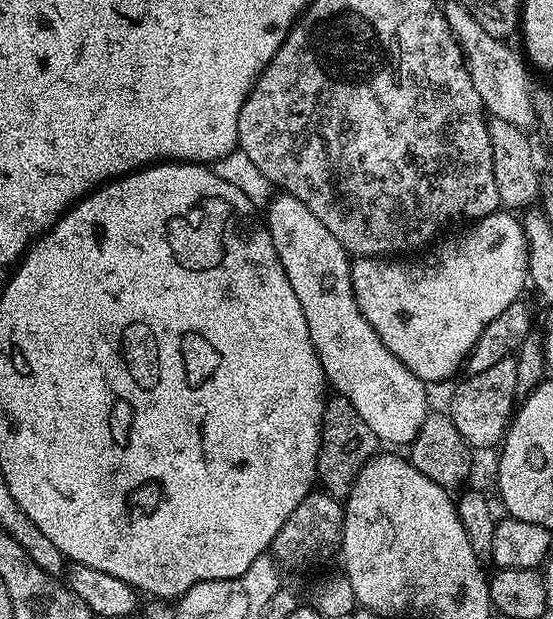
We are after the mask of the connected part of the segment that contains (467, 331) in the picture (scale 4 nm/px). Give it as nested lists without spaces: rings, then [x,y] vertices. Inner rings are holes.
[[[495,212],[469,223],[457,231],[459,234],[455,238],[443,237],[437,243],[439,246],[434,254],[418,258],[415,262],[391,260],[386,256],[358,256],[353,259],[350,267],[352,288],[364,320],[372,324],[384,348],[388,348],[388,352],[392,352],[392,356],[403,362],[408,372],[412,372],[420,381],[427,384],[442,382],[457,370],[461,371],[470,349],[476,340],[480,340],[480,332],[484,332],[484,328],[488,328],[488,324],[492,324],[492,320],[496,320],[496,316],[500,316],[508,304],[523,297],[522,289],[527,289],[530,273],[530,246],[526,242],[521,221],[510,214],[513,213]]]

